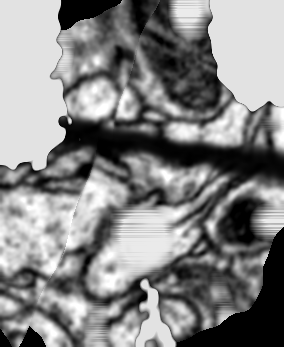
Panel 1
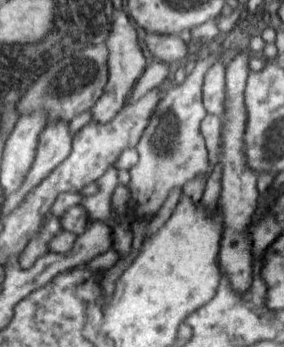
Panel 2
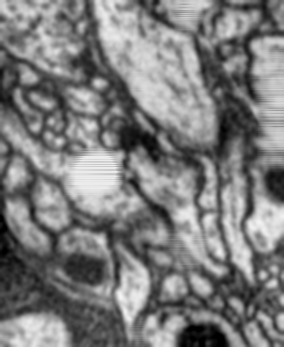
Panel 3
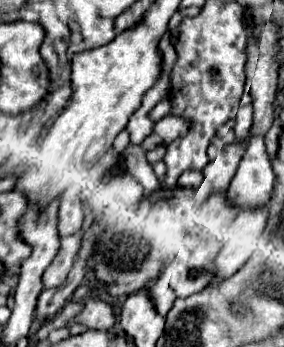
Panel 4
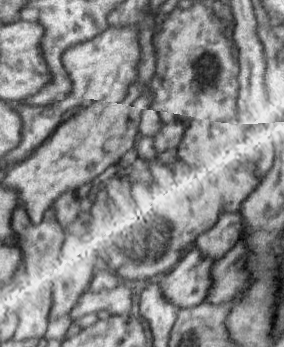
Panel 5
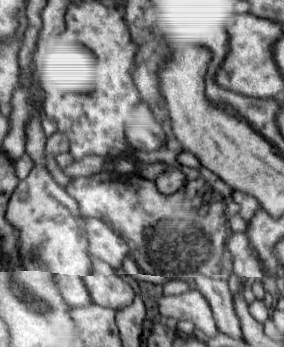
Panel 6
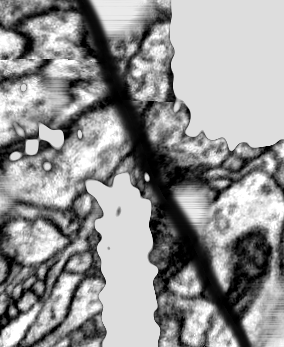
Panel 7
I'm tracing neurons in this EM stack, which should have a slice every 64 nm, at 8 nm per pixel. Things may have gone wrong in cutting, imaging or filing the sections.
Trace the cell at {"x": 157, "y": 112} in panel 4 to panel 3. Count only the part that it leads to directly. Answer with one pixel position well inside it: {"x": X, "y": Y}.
{"x": 98, "y": 83}

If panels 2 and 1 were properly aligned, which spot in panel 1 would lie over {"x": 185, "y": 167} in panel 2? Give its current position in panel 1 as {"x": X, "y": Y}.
{"x": 183, "y": 177}

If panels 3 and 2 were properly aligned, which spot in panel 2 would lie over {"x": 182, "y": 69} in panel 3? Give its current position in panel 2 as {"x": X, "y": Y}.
{"x": 200, "y": 264}

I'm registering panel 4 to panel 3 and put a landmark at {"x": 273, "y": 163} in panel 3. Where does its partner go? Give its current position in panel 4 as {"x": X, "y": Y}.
{"x": 8, "y": 193}

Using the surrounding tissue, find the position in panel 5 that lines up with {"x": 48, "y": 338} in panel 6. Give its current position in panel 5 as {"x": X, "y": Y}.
{"x": 239, "y": 338}

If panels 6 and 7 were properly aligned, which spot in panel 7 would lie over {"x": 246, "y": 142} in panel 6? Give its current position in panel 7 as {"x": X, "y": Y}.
{"x": 99, "y": 119}

